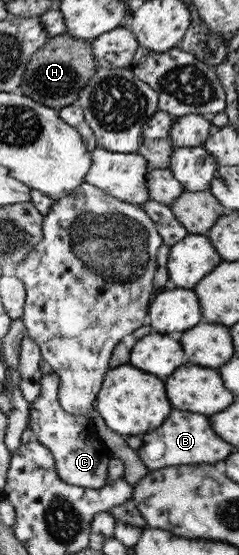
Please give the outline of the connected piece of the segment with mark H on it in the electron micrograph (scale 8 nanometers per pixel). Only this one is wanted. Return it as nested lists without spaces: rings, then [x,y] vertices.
[[[68,33],[51,37],[47,43],[29,61],[25,69],[24,83],[19,92],[42,105],[57,110],[70,104],[75,104],[82,88],[86,87],[95,75],[98,63],[92,50],[92,41],[78,40]]]

